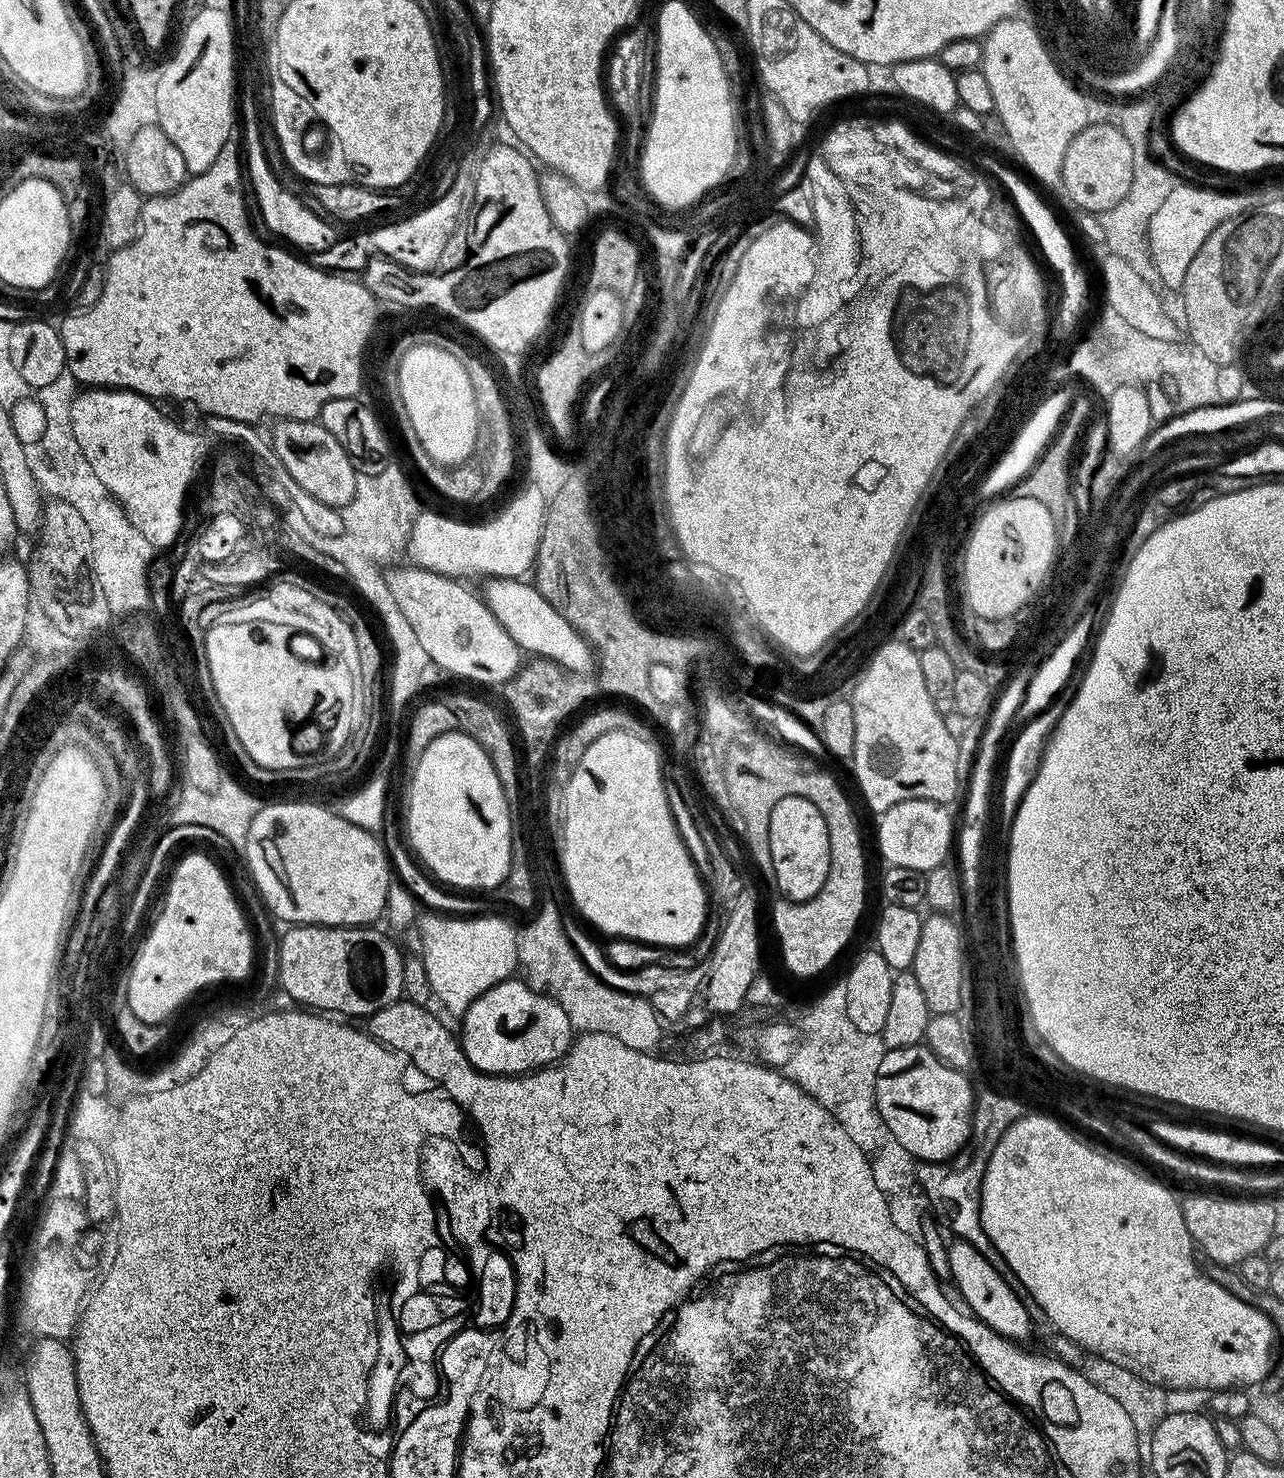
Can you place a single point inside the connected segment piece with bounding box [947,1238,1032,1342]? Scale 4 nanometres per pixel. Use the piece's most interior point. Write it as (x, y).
(989, 1299)

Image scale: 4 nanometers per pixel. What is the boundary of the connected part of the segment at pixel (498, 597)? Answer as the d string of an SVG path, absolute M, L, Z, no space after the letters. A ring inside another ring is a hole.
M489 579L487 581L484 601L488 609L497 618L503 629L510 634L510 638L521 649L523 653L534 655L535 657L552 660L563 669L573 674L589 675L596 664L596 658L590 644L583 635L571 626L570 622L562 616L552 605L546 601L544 593L539 591L533 583L526 583L523 579Z

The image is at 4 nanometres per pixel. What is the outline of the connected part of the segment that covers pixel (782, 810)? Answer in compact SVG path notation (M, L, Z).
M787 796L770 810L769 830L770 858L773 859L774 884L785 900L806 902L822 890L826 874L830 870L830 834L822 810L806 798Z

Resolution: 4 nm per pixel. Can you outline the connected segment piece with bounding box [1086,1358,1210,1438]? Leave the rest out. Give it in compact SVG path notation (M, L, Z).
M1099 1358L1089 1359L1087 1375L1104 1392L1111 1392L1114 1402L1126 1410L1130 1422L1134 1422L1134 1430L1137 1437L1151 1437L1152 1431L1162 1422L1162 1418L1170 1418L1170 1414L1186 1414L1187 1412L1203 1413L1208 1408L1208 1398L1210 1395L1207 1388L1163 1388L1160 1384L1151 1384L1138 1374L1130 1374L1126 1366L1112 1364L1108 1360Z

